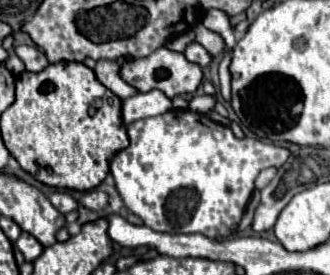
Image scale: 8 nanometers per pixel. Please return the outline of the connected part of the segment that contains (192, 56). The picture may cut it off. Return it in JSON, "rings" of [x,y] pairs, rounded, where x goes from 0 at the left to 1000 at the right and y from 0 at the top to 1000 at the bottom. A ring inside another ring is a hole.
{"rings":[[[585,149],[585,156],[573,156],[573,164],[561,171],[555,200],[567,207],[567,222],[597,229],[597,236],[609,236],[609,244],[621,244],[621,236],[633,236],[633,229],[639,229],[633,193],[627,193],[603,156],[591,156],[591,149]]]}

